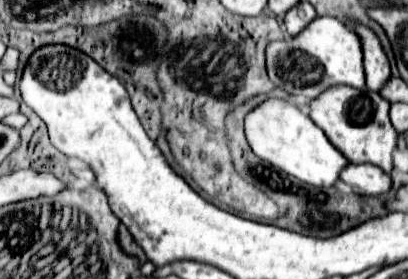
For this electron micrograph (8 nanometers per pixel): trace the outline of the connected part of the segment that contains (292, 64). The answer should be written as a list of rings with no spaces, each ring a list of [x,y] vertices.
[[[316,17],[306,25],[296,37],[286,37],[280,41],[270,41],[266,47],[266,71],[276,87],[314,99],[324,89],[332,85],[350,85],[354,89],[364,87],[364,67],[362,67],[362,45],[354,31],[350,31],[336,17]]]

